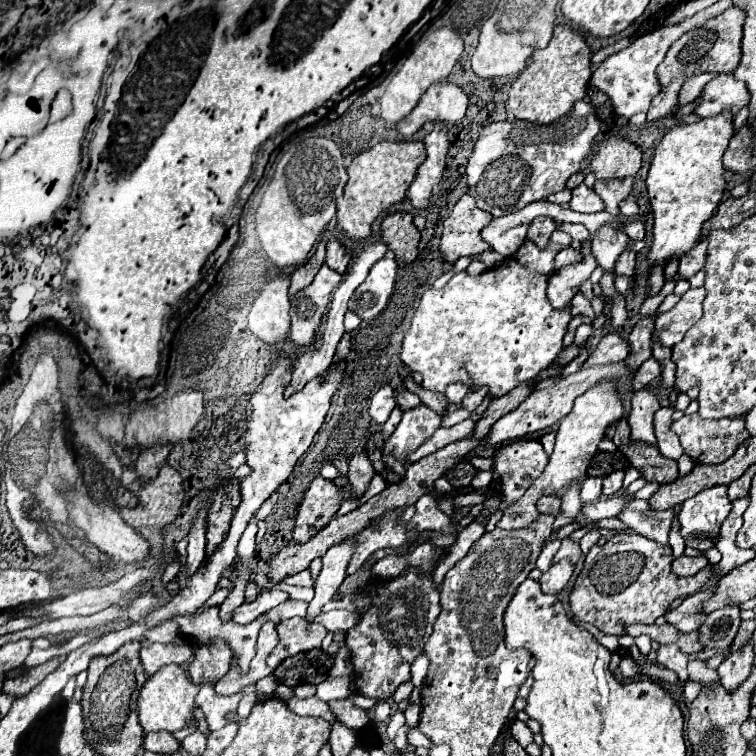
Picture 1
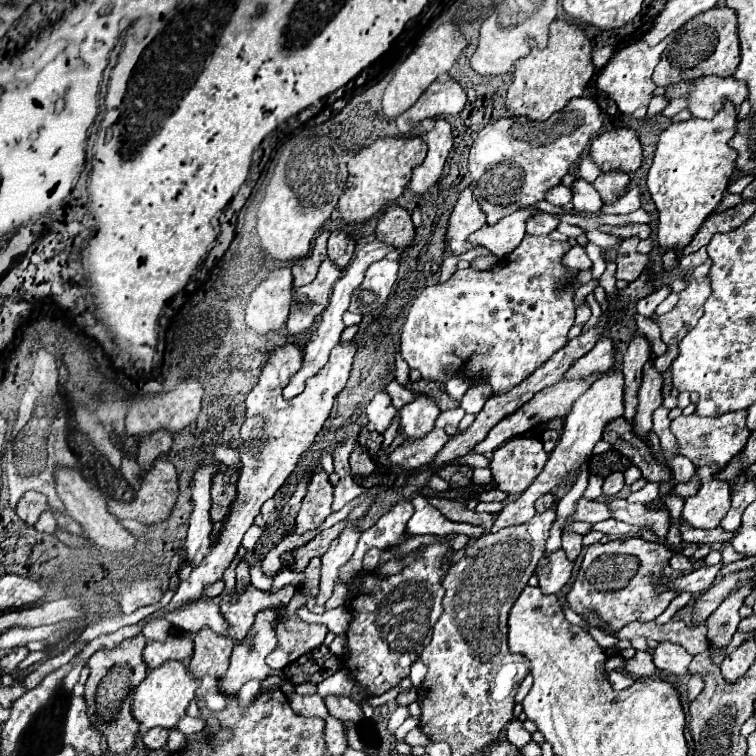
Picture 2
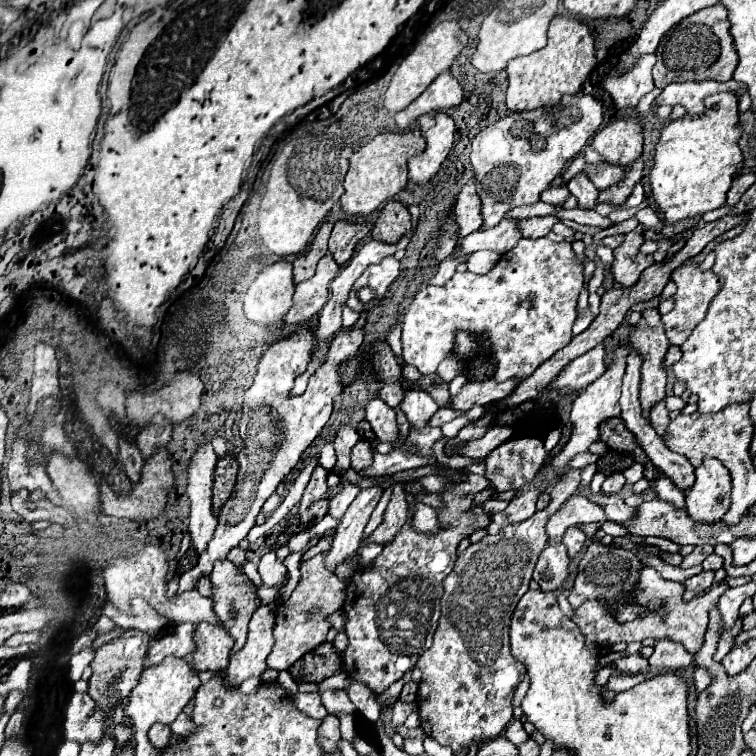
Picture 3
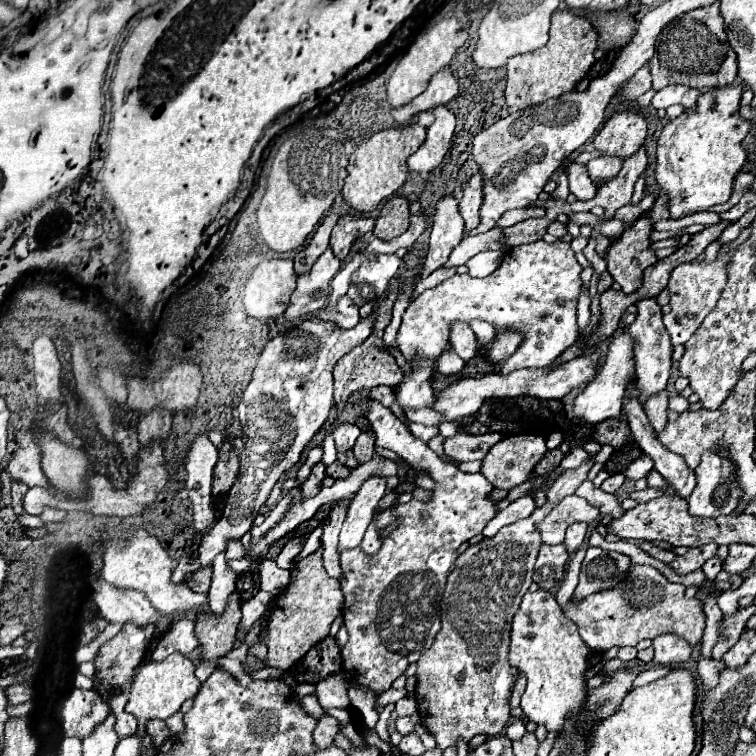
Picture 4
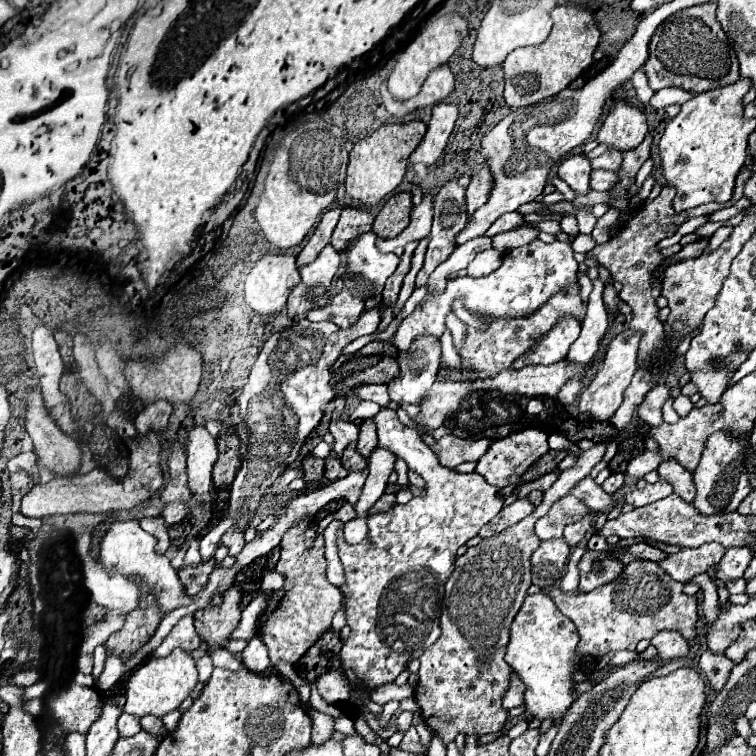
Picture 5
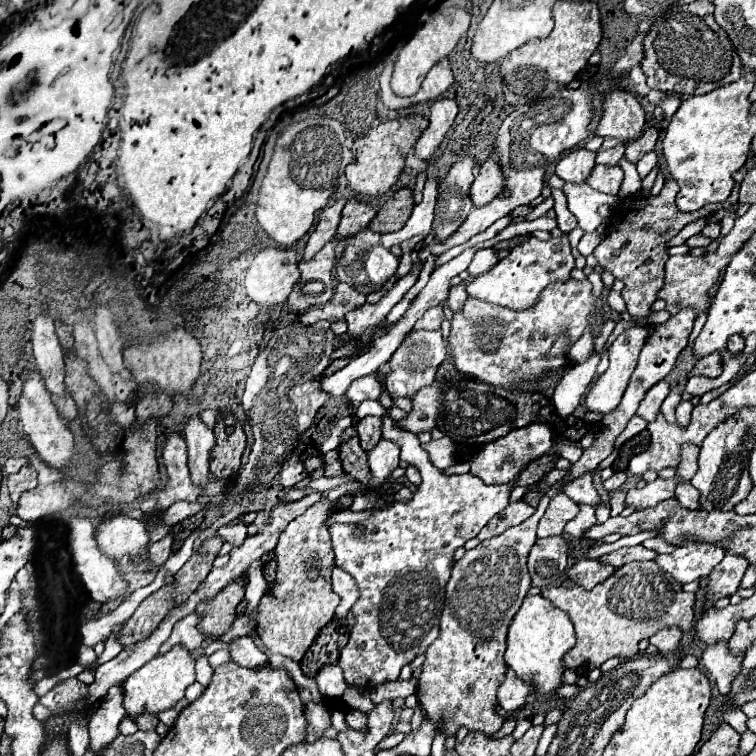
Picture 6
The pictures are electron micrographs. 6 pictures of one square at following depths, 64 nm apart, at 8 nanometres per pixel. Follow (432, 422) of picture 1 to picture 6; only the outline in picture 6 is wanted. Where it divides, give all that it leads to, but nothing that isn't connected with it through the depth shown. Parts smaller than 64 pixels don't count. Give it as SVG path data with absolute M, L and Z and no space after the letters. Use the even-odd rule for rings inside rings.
M420 330L408 336L408 340L404 340L400 344L400 348L392 354L392 358L384 364L384 372L386 372L386 390L390 394L390 398L412 398L416 396L416 392L424 386L430 386L436 378L436 370L438 366L444 362L446 358L446 346L442 340L440 332L428 332L428 330Z

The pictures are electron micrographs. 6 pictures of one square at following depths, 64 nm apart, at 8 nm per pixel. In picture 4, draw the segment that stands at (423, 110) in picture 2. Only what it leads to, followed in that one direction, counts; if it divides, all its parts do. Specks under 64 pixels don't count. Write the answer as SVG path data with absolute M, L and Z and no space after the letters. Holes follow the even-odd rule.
M444 68L442 72L434 74L430 80L430 86L412 102L408 102L404 108L394 108L392 116L398 124L406 124L412 116L424 112L424 110L434 110L438 106L446 106L448 102L456 100L458 96L458 82L452 76L450 68Z

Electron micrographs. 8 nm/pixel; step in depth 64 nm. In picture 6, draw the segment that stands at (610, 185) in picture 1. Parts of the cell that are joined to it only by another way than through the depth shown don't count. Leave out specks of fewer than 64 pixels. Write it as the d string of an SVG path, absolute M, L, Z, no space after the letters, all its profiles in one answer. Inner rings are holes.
M618 144L610 150L600 150L596 154L596 164L604 164L604 166L618 166L618 162L624 156L624 144Z

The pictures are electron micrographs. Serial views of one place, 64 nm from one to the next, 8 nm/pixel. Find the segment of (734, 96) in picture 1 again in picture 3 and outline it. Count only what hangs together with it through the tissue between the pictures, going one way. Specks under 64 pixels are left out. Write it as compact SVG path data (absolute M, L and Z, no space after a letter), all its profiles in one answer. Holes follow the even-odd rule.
M702 80L702 82L684 82L684 84L668 84L662 94L656 98L658 106L664 104L682 104L688 114L702 116L704 114L704 98L720 92L734 92L738 98L744 94L744 84L736 80L716 82L716 80Z

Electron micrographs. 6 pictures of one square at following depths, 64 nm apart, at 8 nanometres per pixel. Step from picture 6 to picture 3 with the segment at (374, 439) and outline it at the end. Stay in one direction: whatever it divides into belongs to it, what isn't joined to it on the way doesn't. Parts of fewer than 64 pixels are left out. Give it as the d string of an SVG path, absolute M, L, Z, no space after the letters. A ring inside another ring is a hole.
M358 442L352 448L352 468L354 470L366 470L370 464L372 464L370 442Z

